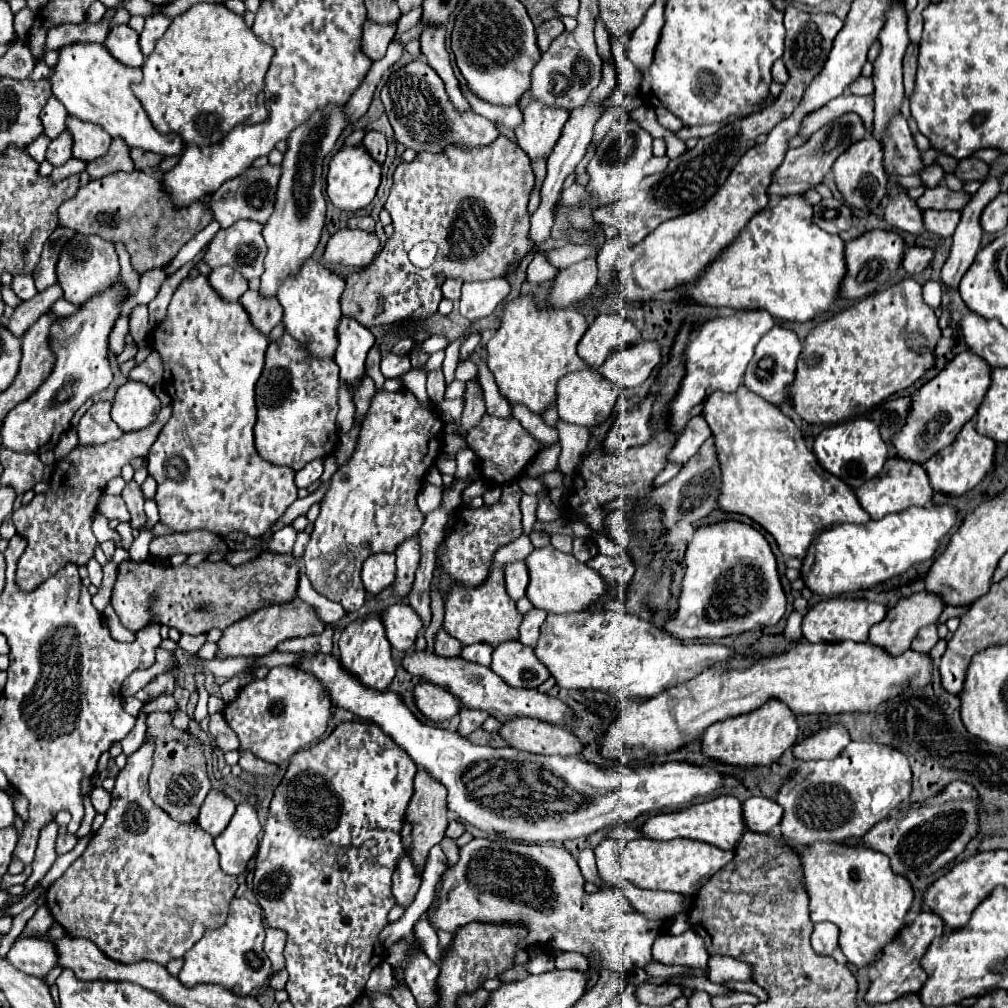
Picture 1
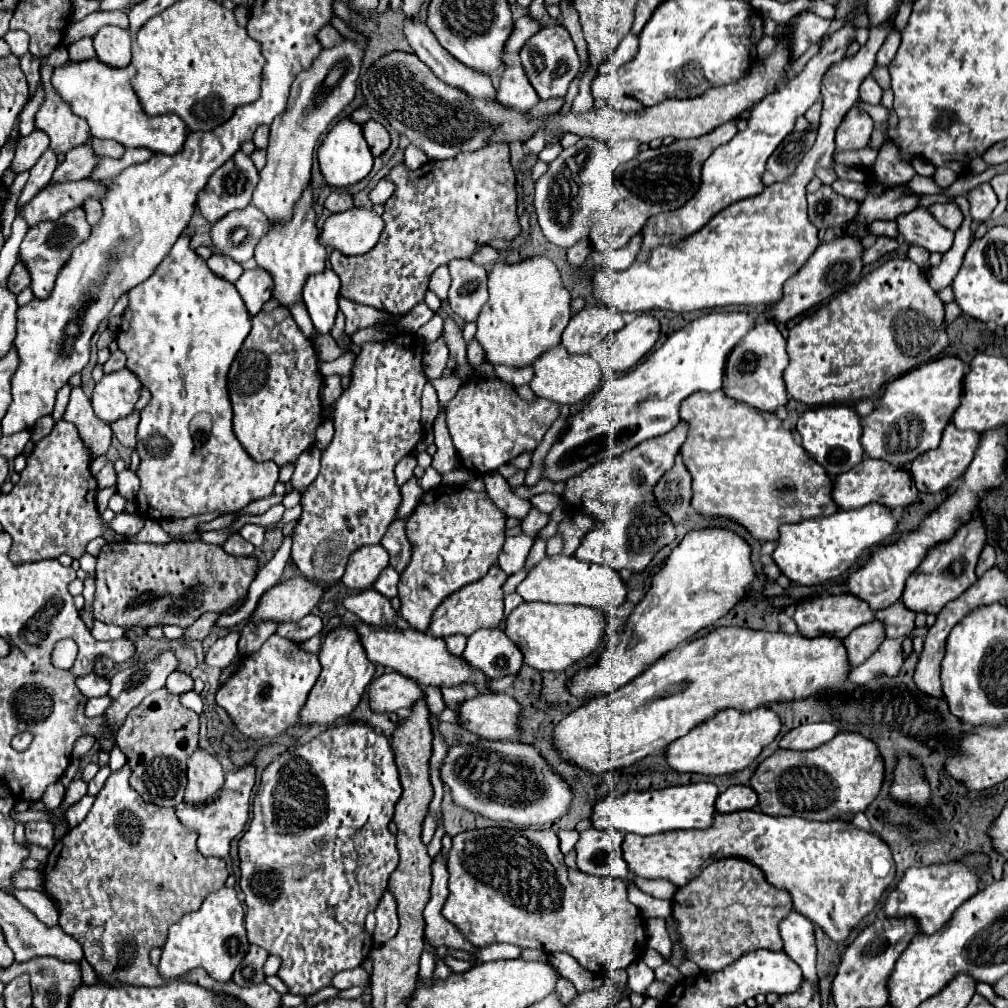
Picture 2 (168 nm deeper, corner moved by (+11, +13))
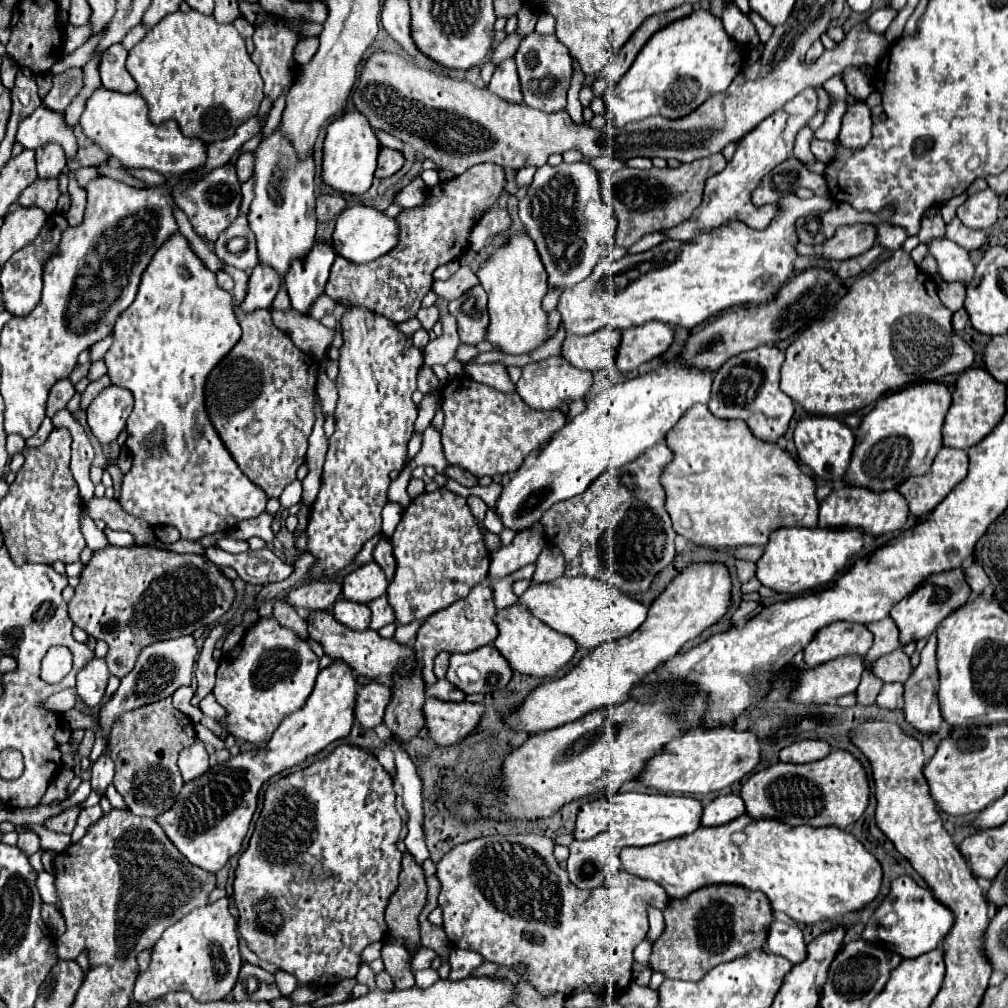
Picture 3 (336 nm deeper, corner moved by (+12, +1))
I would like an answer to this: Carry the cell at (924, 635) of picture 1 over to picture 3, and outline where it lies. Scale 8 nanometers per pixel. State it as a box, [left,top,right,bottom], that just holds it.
[866,618,900,664]

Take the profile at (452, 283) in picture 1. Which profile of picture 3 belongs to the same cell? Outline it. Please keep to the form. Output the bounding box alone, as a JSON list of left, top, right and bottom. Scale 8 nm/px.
[432,250,479,302]

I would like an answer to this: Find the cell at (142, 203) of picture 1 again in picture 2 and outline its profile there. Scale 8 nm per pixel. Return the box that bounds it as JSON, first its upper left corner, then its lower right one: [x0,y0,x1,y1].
[23,178,107,226]

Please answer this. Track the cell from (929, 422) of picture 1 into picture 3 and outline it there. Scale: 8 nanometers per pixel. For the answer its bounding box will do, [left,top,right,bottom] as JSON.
[844,382,952,492]

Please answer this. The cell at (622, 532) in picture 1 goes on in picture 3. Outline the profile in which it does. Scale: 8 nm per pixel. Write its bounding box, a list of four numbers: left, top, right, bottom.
[530,546,564,584]

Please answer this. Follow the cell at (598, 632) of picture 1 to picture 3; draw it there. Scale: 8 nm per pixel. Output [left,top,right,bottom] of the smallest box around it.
[494,604,578,678]

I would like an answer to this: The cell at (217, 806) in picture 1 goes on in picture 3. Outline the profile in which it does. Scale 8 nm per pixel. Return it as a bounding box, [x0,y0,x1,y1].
[178,740,208,780]

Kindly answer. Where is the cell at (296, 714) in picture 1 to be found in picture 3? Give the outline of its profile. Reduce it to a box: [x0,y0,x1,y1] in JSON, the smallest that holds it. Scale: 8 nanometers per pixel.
[212,616,318,744]

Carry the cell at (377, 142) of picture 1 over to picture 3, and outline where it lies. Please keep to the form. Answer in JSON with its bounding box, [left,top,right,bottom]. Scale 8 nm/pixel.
[376,148,404,178]

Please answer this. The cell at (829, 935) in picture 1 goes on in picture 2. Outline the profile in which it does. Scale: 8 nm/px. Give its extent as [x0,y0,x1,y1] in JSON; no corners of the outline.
[781,912,819,984]

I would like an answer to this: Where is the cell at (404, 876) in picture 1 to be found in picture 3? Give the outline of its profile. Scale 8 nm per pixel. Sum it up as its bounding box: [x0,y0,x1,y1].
[382,944,416,990]

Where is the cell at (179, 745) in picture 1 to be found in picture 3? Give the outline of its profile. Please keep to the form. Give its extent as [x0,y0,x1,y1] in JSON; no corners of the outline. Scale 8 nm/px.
[108,698,196,818]

